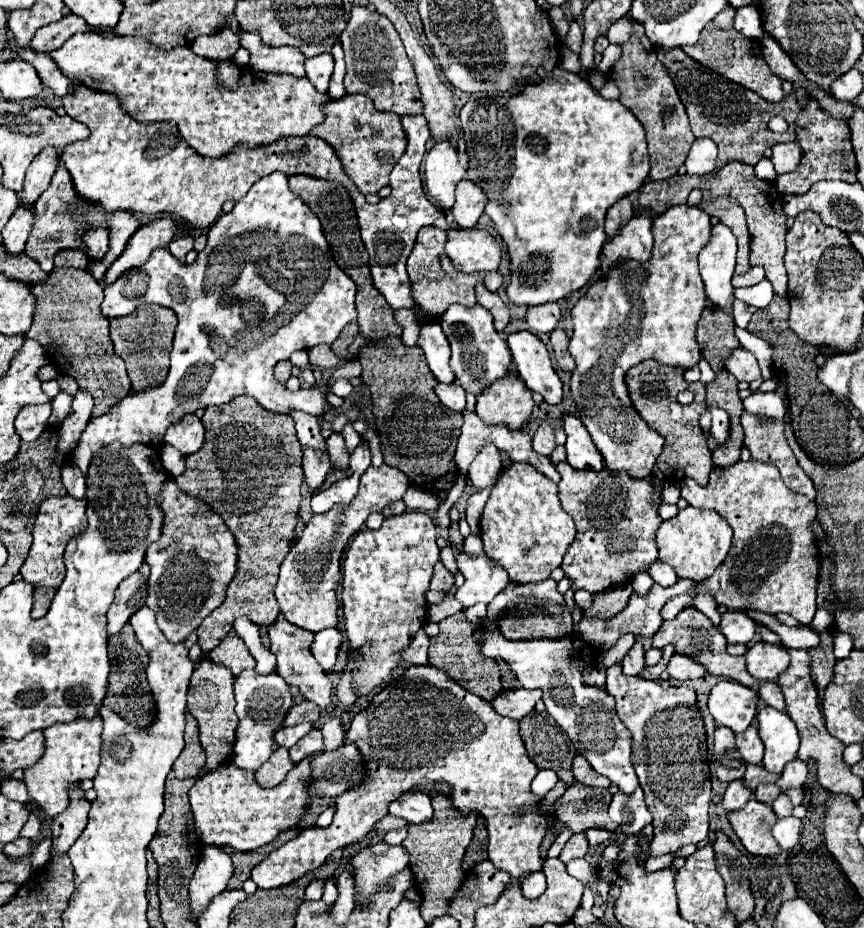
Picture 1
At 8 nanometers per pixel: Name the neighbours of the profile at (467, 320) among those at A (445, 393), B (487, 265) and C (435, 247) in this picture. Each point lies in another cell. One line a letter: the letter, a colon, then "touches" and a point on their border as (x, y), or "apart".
A: touches (461, 386)
B: apart
C: touches (455, 303)

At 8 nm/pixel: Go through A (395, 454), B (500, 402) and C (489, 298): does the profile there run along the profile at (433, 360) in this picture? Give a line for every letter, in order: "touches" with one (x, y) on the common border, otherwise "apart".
A: touches (427, 363)
B: apart
C: apart

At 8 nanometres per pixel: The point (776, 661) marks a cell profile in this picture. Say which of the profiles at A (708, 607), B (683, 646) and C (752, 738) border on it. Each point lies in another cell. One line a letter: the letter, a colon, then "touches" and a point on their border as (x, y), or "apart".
A: apart
B: touches (745, 661)
C: apart

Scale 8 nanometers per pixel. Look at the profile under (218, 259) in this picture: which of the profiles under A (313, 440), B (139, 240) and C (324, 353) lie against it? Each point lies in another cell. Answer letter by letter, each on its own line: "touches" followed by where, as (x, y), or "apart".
A: touches (303, 412)
B: touches (136, 266)
C: touches (319, 344)

